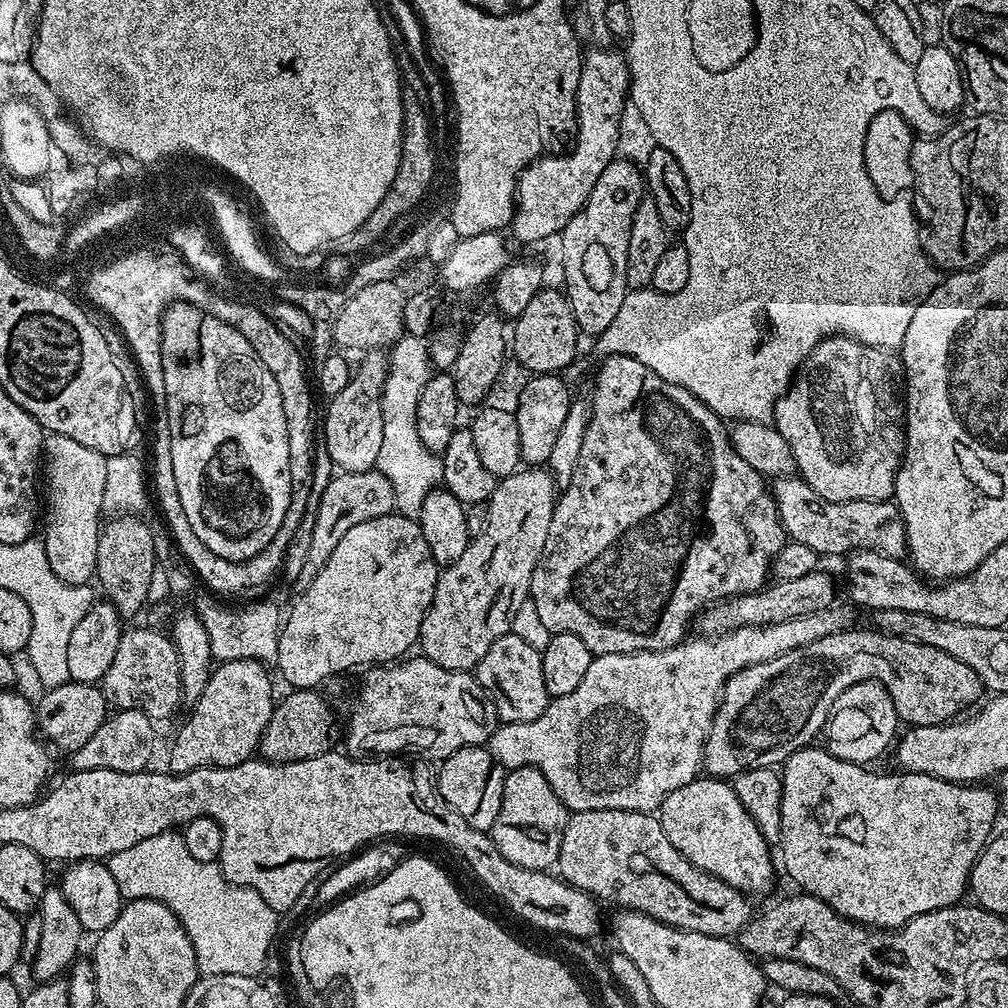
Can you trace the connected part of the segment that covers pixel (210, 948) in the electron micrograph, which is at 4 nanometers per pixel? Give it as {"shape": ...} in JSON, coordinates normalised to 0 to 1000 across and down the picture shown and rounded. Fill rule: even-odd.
{"shape":[[[178,824],[162,825],[161,827],[153,827],[153,831],[141,831],[141,835],[137,835],[133,839],[129,839],[125,843],[117,843],[117,847],[106,850],[106,865],[113,869],[114,875],[117,877],[117,883],[123,891],[142,891],[145,893],[156,893],[159,897],[164,897],[170,905],[177,911],[177,915],[181,915],[181,919],[185,923],[185,927],[188,931],[188,935],[192,938],[192,946],[194,947],[194,962],[198,968],[219,968],[220,966],[236,966],[237,968],[253,968],[259,967],[258,963],[262,960],[262,955],[266,952],[266,943],[270,940],[270,932],[274,929],[274,913],[276,906],[268,898],[263,895],[256,885],[241,881],[235,877],[229,877],[221,865],[218,863],[217,856],[205,857],[204,855],[195,855],[188,848],[188,843],[185,843],[185,835],[182,828]]]}

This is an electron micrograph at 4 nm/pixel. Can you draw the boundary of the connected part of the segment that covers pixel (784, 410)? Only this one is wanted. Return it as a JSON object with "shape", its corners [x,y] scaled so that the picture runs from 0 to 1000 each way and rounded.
{"shape":[[[821,333],[818,337],[811,337],[808,347],[798,356],[791,370],[786,375],[782,388],[770,401],[768,424],[780,435],[780,442],[784,442],[784,450],[788,450],[790,468],[793,475],[798,476],[815,494],[823,498],[875,498],[885,496],[889,486],[889,471],[897,451],[897,363],[888,348],[879,345],[859,343],[855,339],[843,336],[842,333]]]}

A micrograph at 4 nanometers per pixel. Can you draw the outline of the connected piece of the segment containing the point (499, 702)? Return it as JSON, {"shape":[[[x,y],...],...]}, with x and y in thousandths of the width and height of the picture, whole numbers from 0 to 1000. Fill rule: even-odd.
{"shape":[[[508,626],[494,633],[494,637],[482,645],[482,653],[472,660],[470,670],[477,684],[481,688],[484,686],[483,693],[491,709],[493,706],[501,718],[526,716],[544,703],[546,691],[542,677],[538,674],[537,644],[526,641],[526,637],[518,637],[518,633],[511,631]]]}

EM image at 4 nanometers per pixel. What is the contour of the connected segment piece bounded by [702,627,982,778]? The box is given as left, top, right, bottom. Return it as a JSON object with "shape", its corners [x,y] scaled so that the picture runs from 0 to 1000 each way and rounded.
{"shape":[[[851,623],[812,633],[812,637],[804,637],[804,641],[780,645],[780,649],[764,653],[764,657],[740,661],[732,665],[732,669],[725,671],[718,679],[718,686],[714,688],[706,722],[698,737],[697,765],[706,772],[725,772],[745,762],[777,759],[783,750],[787,750],[793,742],[803,741],[809,735],[806,733],[816,727],[821,706],[827,700],[831,688],[858,677],[868,677],[880,685],[882,695],[889,706],[889,714],[894,719],[907,722],[947,715],[953,708],[961,705],[959,702],[974,688],[970,669],[966,669],[962,661],[950,657],[950,653],[942,653],[938,645],[931,645],[915,637],[903,637],[899,633],[891,633],[878,627],[859,627]]]}

